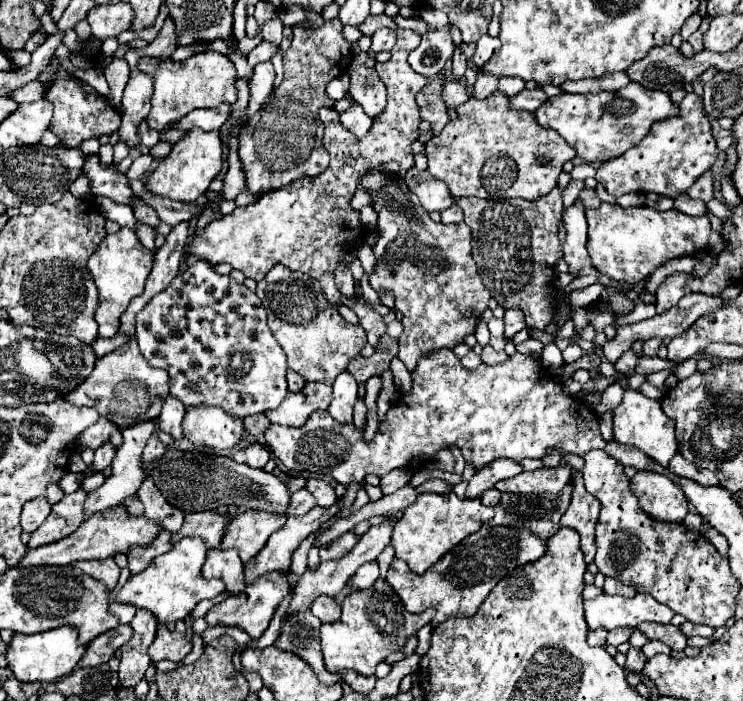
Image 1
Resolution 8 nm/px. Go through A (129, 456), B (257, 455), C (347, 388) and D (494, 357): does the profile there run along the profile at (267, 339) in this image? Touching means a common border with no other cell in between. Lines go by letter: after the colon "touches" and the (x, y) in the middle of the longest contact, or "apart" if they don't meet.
A: apart
B: apart
C: apart
D: apart

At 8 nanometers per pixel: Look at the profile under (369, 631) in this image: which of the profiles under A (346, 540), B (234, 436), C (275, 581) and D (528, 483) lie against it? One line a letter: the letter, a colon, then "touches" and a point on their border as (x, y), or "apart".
A: apart
B: apart
C: apart
D: apart

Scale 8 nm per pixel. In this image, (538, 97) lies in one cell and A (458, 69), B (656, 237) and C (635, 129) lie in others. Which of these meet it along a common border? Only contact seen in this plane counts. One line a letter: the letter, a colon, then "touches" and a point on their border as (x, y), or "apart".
A: apart
B: apart
C: touches (541, 104)

